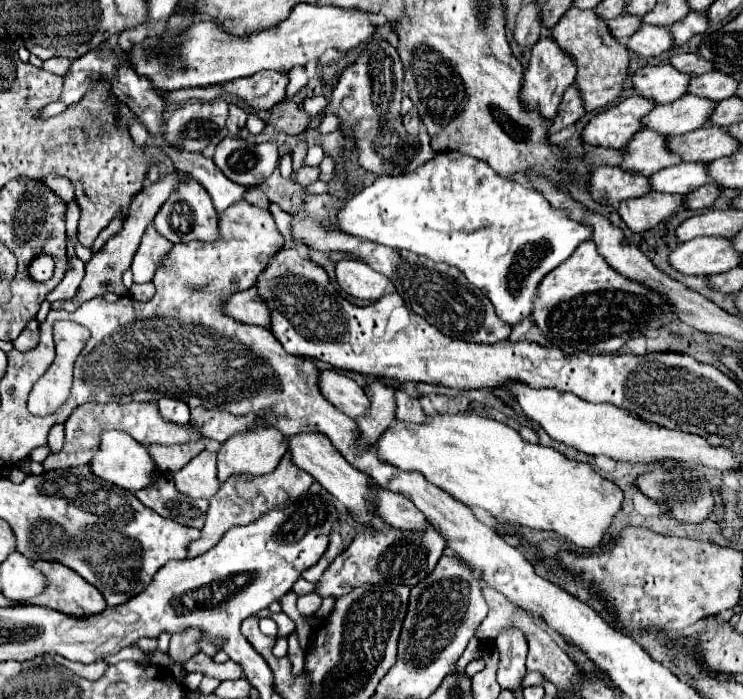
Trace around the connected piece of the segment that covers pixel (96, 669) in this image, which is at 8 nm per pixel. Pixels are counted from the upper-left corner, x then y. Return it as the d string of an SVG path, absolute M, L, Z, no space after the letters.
M54 656L54 660L60 662L60 664L64 664L64 666L70 668L74 674L78 674L78 676L82 676L82 678L86 678L86 680L98 680L98 678L104 674L104 670L108 668L108 664L106 664L104 660L98 660L98 662L92 662L92 664L70 662L70 660L62 658L62 656Z

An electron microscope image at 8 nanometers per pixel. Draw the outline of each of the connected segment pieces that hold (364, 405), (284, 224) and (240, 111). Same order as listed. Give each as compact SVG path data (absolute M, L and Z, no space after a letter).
M320 370L318 388L328 402L332 402L340 412L344 412L350 418L358 418L368 412L370 402L364 390L342 372Z
M270 204L268 210L272 212L272 216L274 216L276 224L278 224L278 230L282 232L282 236L284 236L284 240L286 240L284 246L286 246L286 248L294 248L296 242L294 242L292 236L290 236L290 216L288 216L284 210L280 210L280 206L276 206L276 204Z
M230 104L230 114L228 114L228 122L226 122L228 130L236 136L240 126L244 126L244 124L246 124L246 110L236 104Z

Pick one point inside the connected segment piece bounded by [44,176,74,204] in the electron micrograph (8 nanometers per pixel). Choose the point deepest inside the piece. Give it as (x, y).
(61, 186)

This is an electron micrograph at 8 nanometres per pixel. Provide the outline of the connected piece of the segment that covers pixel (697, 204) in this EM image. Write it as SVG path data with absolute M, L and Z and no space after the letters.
M714 182L700 186L698 190L694 190L692 194L686 196L686 208L694 208L694 210L710 208L716 202L716 198L720 196L720 192L722 192L722 186L716 186Z

